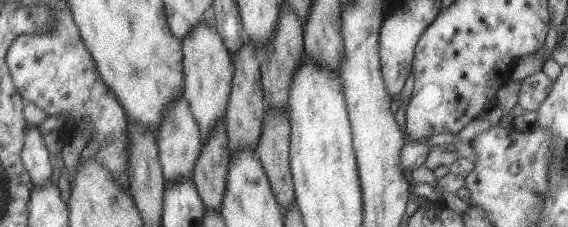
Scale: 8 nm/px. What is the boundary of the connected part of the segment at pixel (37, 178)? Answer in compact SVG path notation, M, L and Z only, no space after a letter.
M25 125L22 130L24 139L21 150L21 161L30 177L31 184L43 187L51 176L49 152L43 143L43 137L36 126Z

